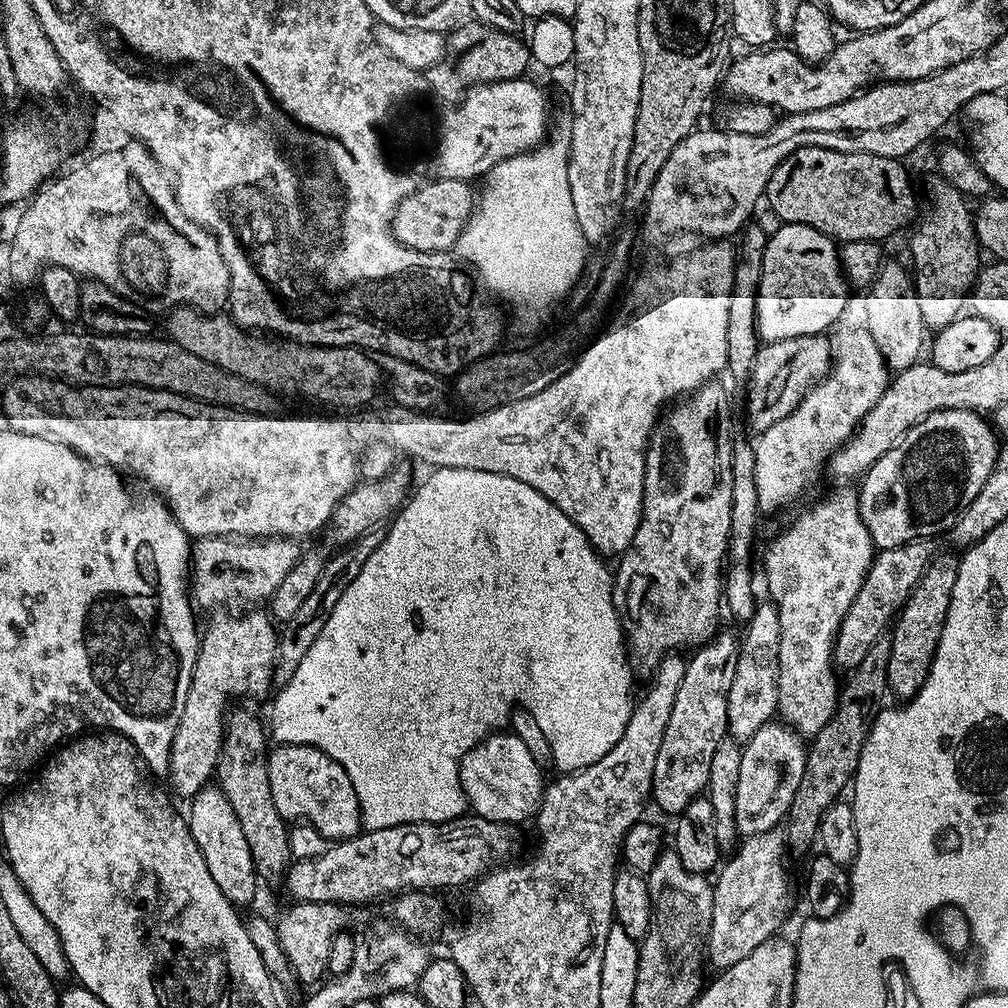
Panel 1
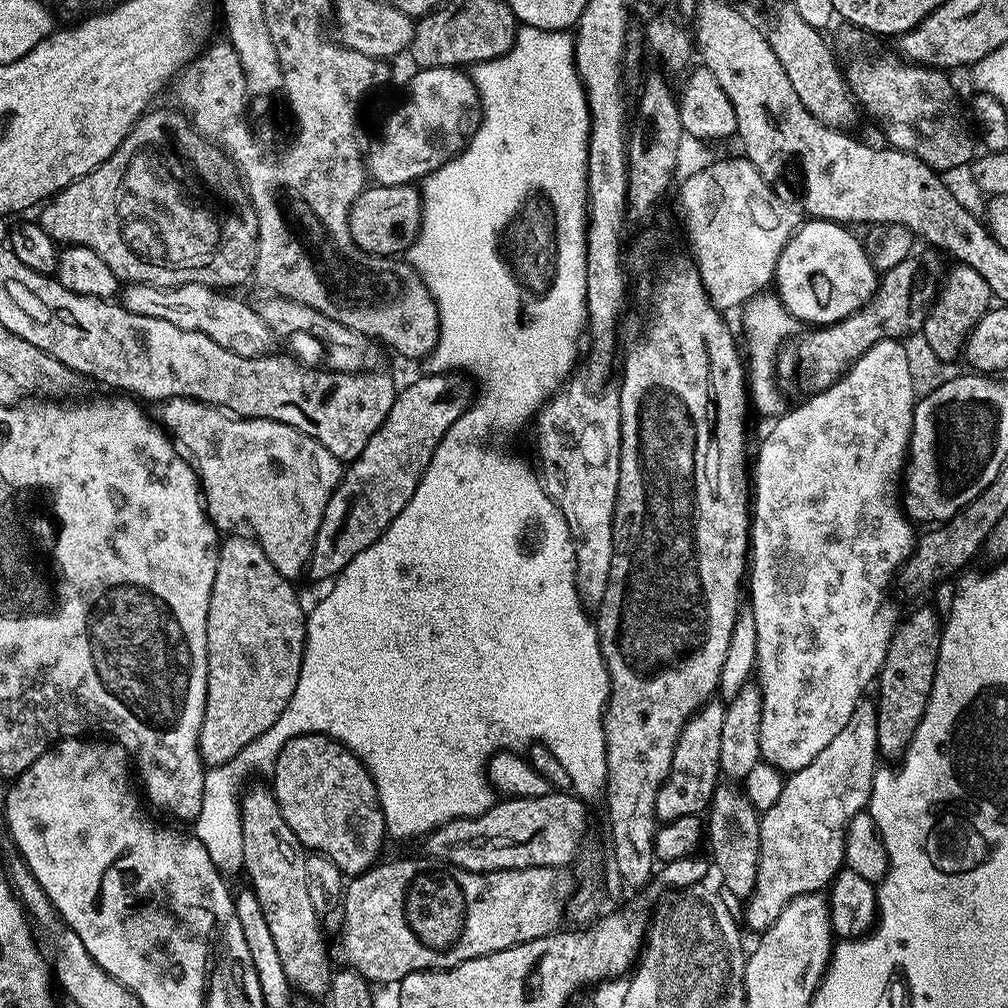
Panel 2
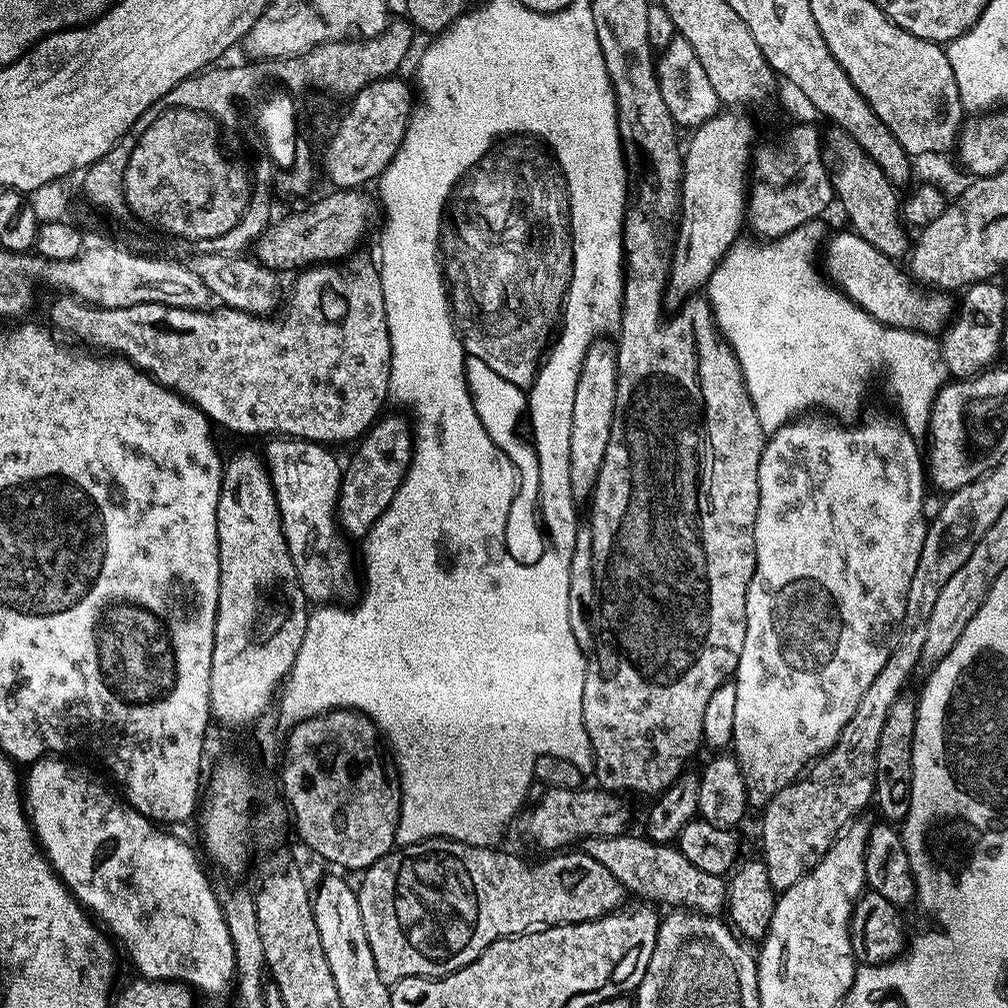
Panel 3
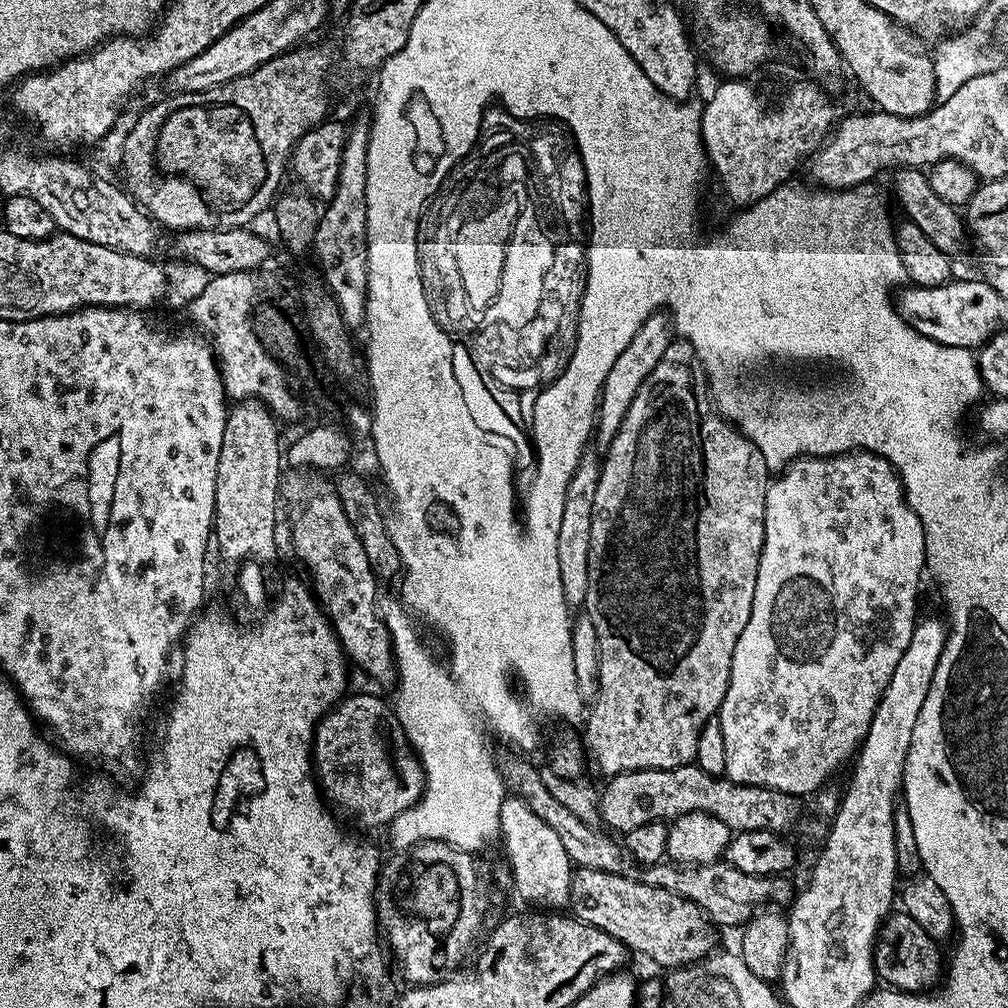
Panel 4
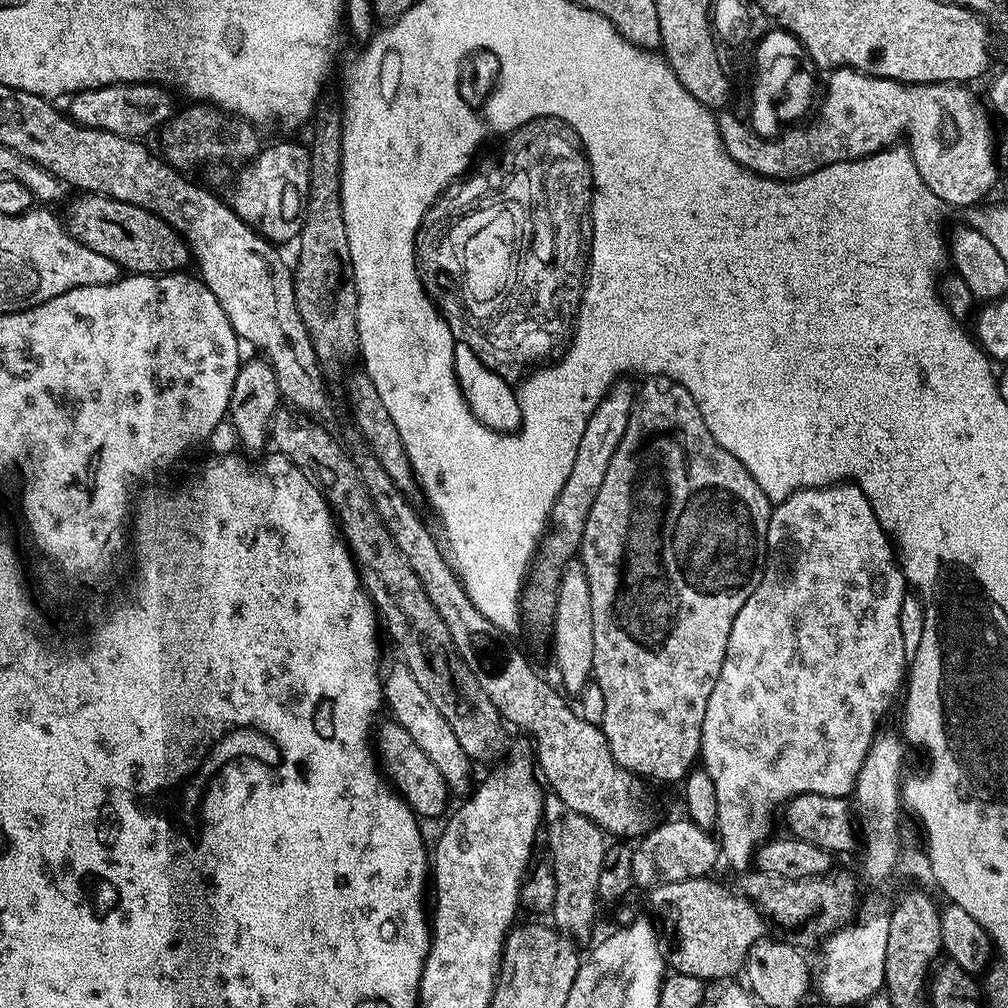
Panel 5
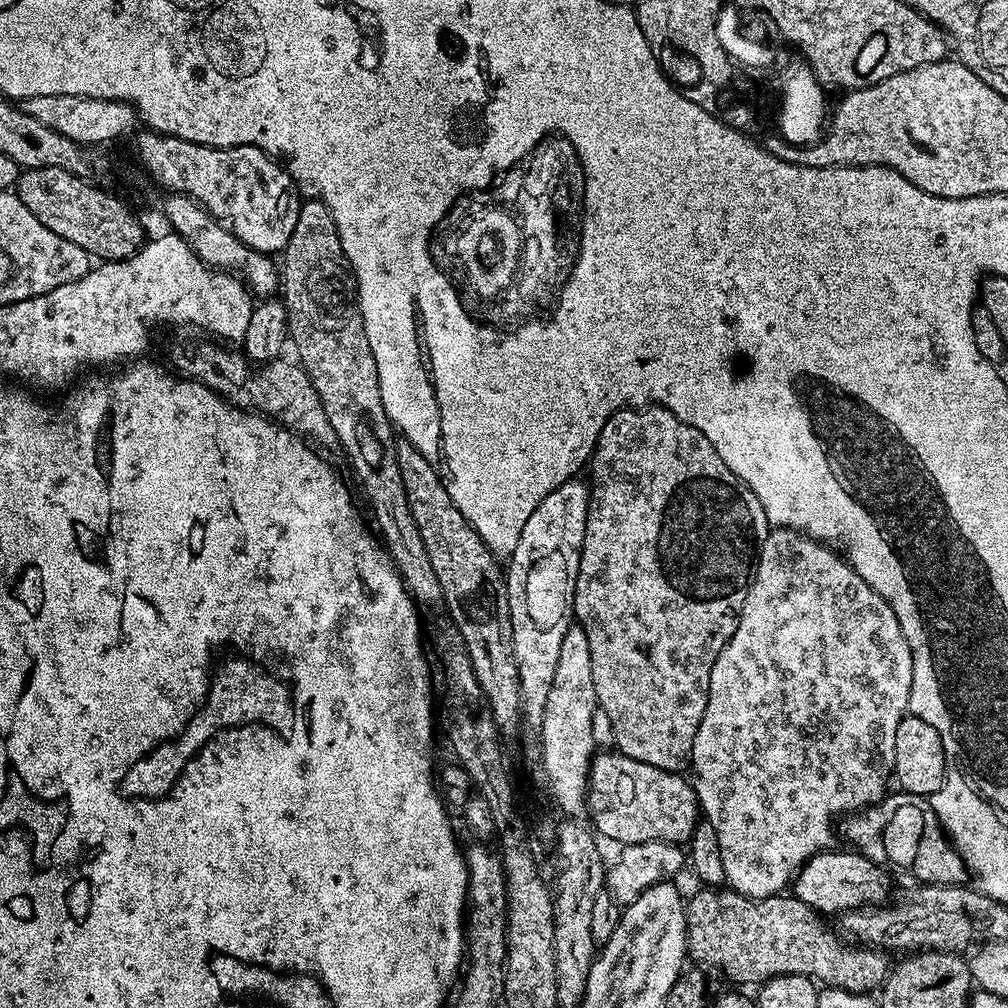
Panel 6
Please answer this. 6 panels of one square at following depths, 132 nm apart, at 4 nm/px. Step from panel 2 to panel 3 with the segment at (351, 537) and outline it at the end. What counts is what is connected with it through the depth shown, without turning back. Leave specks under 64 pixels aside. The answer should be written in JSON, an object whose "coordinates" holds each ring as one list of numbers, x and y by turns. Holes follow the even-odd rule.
{"coordinates":[[384,414,360,437,355,445,356,453,343,465,340,478,340,496,336,500,336,518,345,537,363,538,382,518,382,514,394,502,398,486,408,473,412,461,414,428,407,419]]}

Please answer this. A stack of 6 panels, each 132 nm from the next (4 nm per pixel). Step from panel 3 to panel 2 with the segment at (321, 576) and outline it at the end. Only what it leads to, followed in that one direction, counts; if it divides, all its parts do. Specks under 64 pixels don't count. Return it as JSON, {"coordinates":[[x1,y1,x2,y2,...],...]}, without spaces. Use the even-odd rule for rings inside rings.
{"coordinates":[[173,398,159,405,159,423,172,437,172,443,186,457,196,476,204,497,204,510,217,533,232,534,245,524,247,531,262,546,266,558,274,562,274,570,290,581,303,573,312,557,314,534,322,522,322,514,334,494,342,475,342,462,314,438,302,434,294,426,273,420,233,416,223,408,203,404,190,398]]}

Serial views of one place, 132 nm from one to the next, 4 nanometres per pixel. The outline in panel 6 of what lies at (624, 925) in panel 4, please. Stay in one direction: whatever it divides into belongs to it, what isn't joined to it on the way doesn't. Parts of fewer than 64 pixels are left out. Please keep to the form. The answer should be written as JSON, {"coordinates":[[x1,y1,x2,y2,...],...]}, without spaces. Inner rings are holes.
{"coordinates":[[705,887,704,892,700,892,691,901,686,904,686,926,688,927,688,956,691,959,696,959,698,963,705,969,713,968,716,972,721,972,728,980,733,980,733,985,744,986,740,984,759,985,761,982,772,979,773,976,785,976,786,974,798,974,799,976,809,976,811,980,819,982,821,985,830,988,841,988,842,990,850,990,851,992,862,992,865,994,871,993,873,990,879,989,884,981,888,978,890,971,890,960,887,960,883,951,877,950,872,946,861,946,856,942,849,942,843,935,831,932,830,929,824,925,825,917,816,909,806,906,806,902,802,902,795,894,781,894,778,896,771,896,770,898,762,898,761,900,751,900,742,894,733,892,731,890,717,890,710,887]]}

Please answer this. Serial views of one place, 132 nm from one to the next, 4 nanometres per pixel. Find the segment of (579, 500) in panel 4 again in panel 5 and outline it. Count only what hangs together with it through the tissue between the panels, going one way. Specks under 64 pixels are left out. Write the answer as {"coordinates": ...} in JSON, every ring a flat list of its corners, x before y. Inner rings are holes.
{"coordinates":[[573,558,560,575,550,635,552,656,556,659,556,668,560,671,561,682,564,683,563,691,579,694,593,679,594,666,594,610,590,610,590,582,586,582,586,570,579,558]]}

